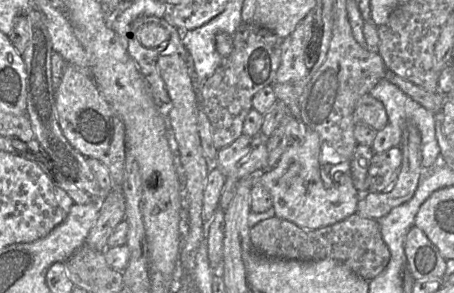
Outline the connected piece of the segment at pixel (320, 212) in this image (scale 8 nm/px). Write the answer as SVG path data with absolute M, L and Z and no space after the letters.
M306 128L303 144L289 145L273 168L266 169L253 178L254 185L263 185L271 194L275 216L304 229L326 227L357 212L359 193L353 184L351 169L348 169L348 173L330 169L334 184L327 187L323 181L323 168L320 163L321 147L319 135Z

